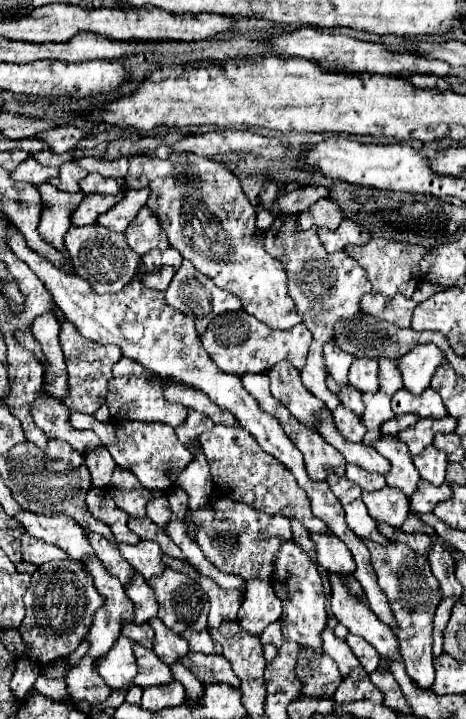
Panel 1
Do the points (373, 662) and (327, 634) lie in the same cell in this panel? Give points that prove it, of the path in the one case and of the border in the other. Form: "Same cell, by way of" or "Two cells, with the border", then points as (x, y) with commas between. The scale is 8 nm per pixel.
Two cells, with the border (346, 639), (346, 642), (348, 643), (350, 650), (352, 650), (352, 652), (356, 655), (356, 658), (360, 661), (360, 665)

